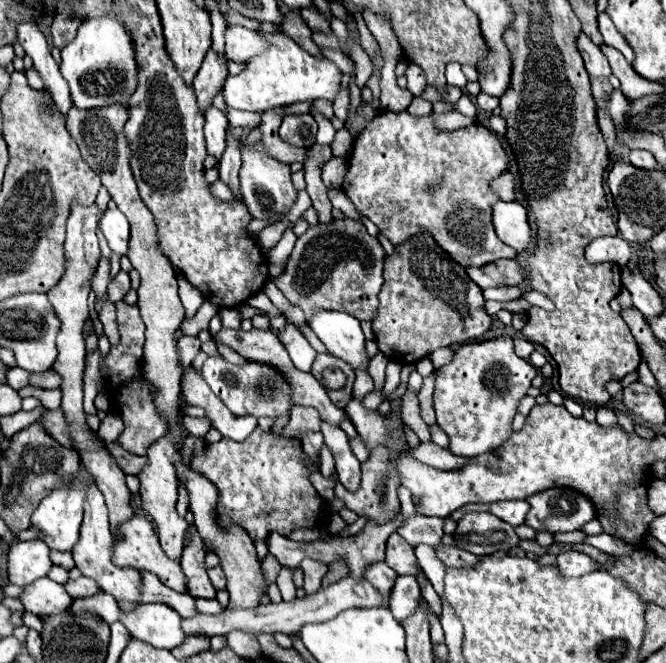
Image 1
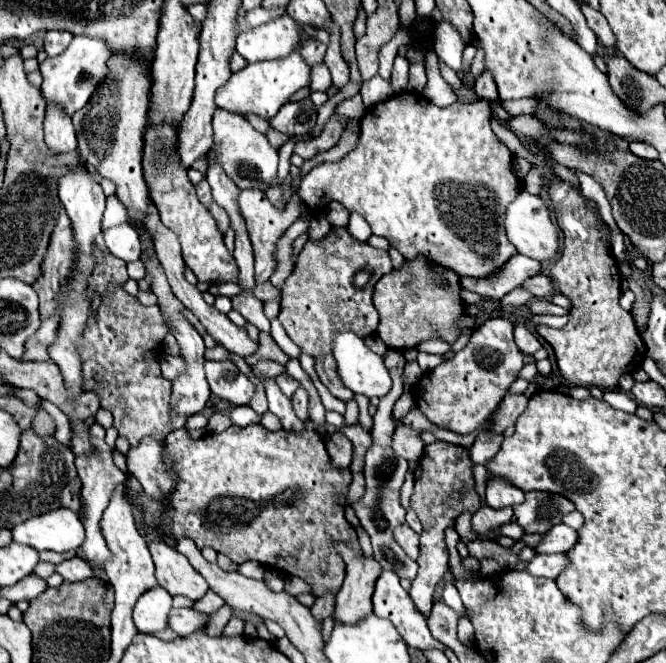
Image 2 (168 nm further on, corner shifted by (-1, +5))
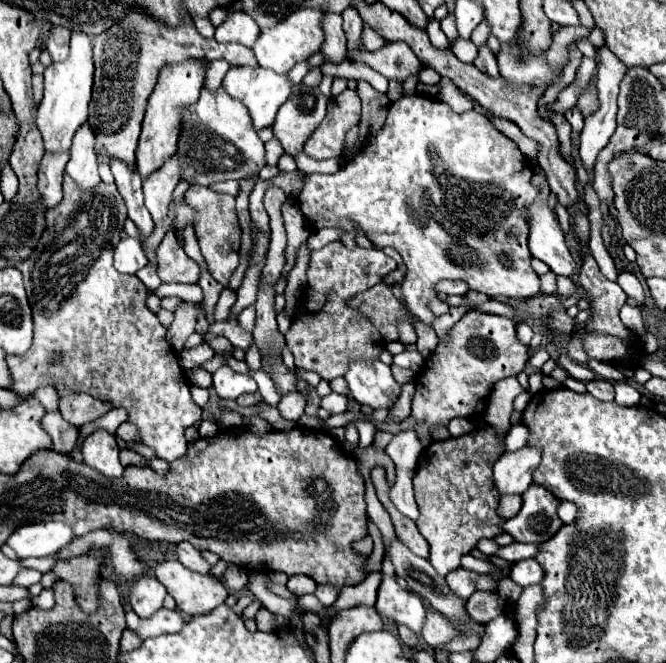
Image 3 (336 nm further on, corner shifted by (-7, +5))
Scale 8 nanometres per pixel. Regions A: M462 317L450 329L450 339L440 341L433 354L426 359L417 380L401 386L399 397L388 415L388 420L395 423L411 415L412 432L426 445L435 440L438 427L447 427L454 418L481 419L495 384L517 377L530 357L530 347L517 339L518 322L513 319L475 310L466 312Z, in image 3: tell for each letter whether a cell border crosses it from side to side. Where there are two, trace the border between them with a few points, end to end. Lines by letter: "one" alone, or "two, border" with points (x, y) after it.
A: two, border (414, 382), (415, 390), (411, 401), (410, 414)

